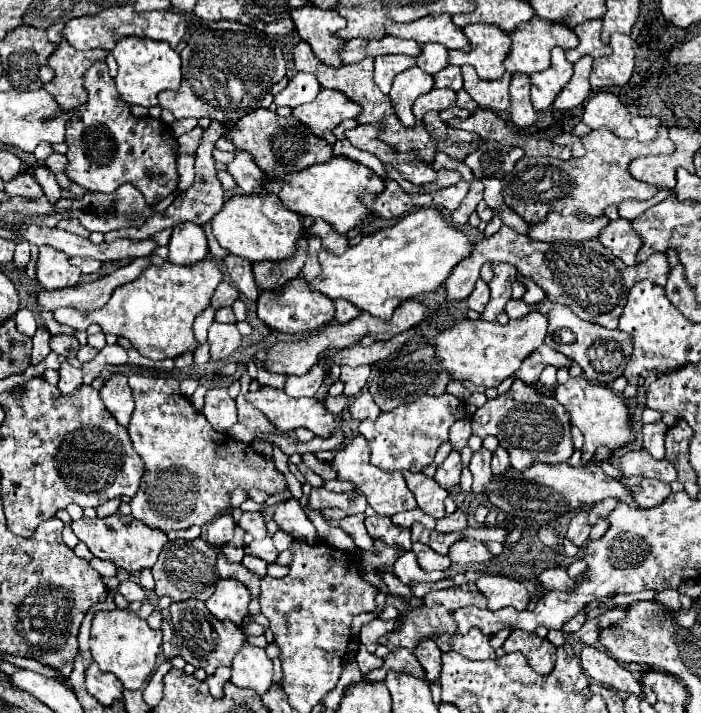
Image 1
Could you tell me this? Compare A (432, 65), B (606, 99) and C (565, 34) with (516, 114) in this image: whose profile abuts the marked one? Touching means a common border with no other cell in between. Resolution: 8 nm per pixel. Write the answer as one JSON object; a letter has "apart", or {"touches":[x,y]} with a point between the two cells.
{"A":"apart","B":"apart","C":{"touches":[521,73]}}

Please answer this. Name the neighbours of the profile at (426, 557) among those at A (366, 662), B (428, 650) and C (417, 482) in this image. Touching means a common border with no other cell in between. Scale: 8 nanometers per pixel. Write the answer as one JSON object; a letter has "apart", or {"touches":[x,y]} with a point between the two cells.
{"A":"apart","B":"apart","C":"apart"}

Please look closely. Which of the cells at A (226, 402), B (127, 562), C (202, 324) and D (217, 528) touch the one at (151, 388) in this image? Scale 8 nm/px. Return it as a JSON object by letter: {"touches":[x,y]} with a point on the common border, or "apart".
{"A":{"touches":[210,423]},"B":{"touches":[147,524]},"C":"apart","D":{"touches":[215,518]}}

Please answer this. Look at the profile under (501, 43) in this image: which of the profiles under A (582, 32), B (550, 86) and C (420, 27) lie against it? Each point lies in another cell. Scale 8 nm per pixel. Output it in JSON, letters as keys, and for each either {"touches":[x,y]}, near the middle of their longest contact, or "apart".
{"A":"apart","B":"apart","C":{"touches":[468,43]}}

